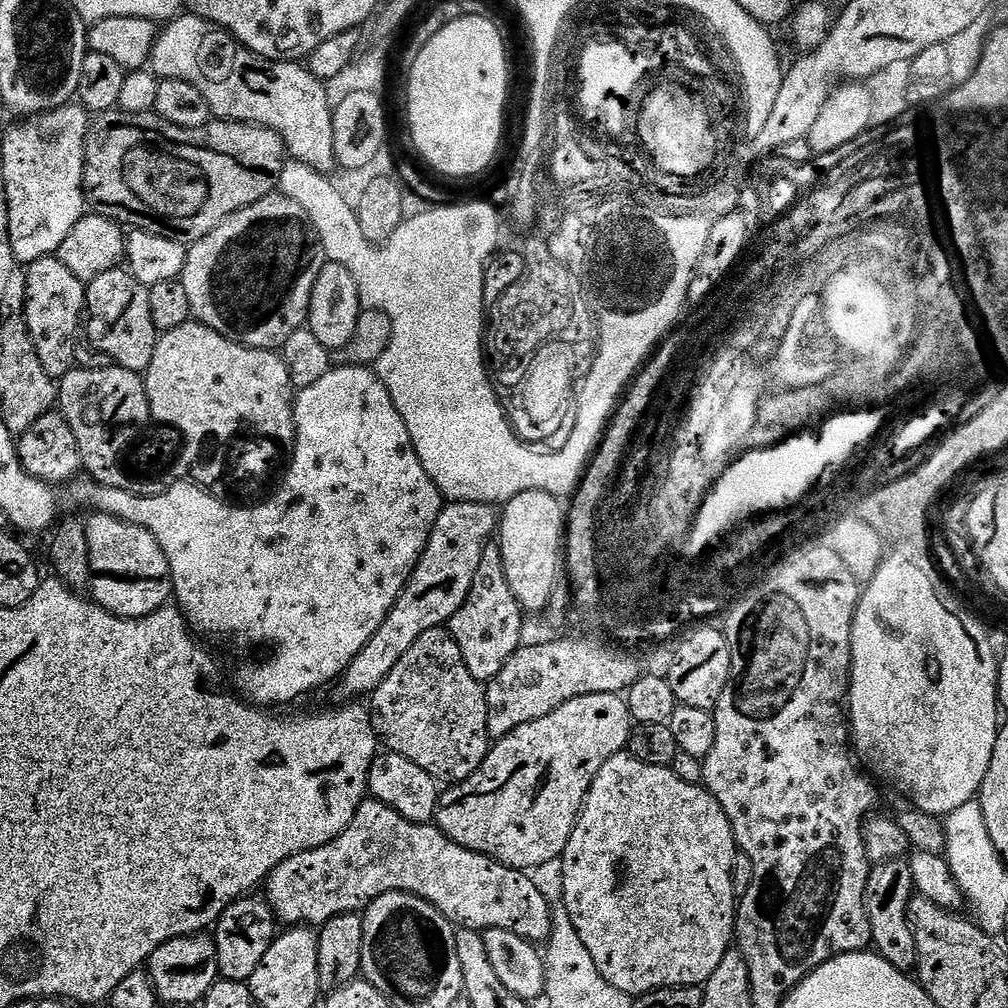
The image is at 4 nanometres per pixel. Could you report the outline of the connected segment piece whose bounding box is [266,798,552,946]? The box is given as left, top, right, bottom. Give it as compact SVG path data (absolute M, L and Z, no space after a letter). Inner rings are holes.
M371 798L358 806L350 826L326 846L318 846L309 852L286 858L266 881L266 903L273 917L284 926L322 926L330 918L347 912L363 913L368 905L387 892L409 892L433 904L457 929L472 929L483 933L489 928L510 930L518 938L540 946L548 940L551 916L546 901L538 894L537 887L528 874L491 860L477 852L466 850L444 835L435 823L415 824L402 818L382 802Z

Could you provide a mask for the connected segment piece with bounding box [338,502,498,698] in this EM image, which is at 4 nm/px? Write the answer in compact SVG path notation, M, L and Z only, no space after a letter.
M448 502L441 507L436 521L432 523L424 553L420 555L420 561L416 563L416 569L412 571L396 605L382 626L378 626L374 638L362 646L339 681L342 695L352 696L348 698L371 697L376 687L388 677L390 670L398 666L402 654L406 654L406 650L410 650L410 646L414 646L414 642L418 642L426 630L447 625L462 602L466 602L466 594L470 594L474 574L478 574L478 562L482 562L484 548L497 532L498 512L493 505Z

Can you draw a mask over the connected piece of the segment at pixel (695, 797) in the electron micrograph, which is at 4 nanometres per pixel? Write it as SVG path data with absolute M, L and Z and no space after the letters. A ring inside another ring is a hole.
M621 754L611 756L604 763L602 770L594 778L584 807L576 820L574 830L570 834L570 842L563 854L565 906L569 911L570 921L574 924L582 945L590 952L594 966L601 972L602 978L616 990L625 992L631 998L644 996L650 992L664 989L699 988L718 970L718 962L734 944L736 930L736 909L738 907L738 888L732 881L732 867L738 860L736 839L732 833L726 814L718 806L718 802L700 784L688 785L676 777L668 766L650 766L646 762L638 762L634 757Z

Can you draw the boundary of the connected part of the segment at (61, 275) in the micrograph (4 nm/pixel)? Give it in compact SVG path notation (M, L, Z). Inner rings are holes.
M47 256L36 260L26 268L26 298L24 299L24 321L28 323L28 333L32 345L36 348L38 358L42 362L46 375L59 378L71 372L76 360L76 331L81 331L82 317L86 312L86 284L85 281L74 278L66 266L55 256Z

